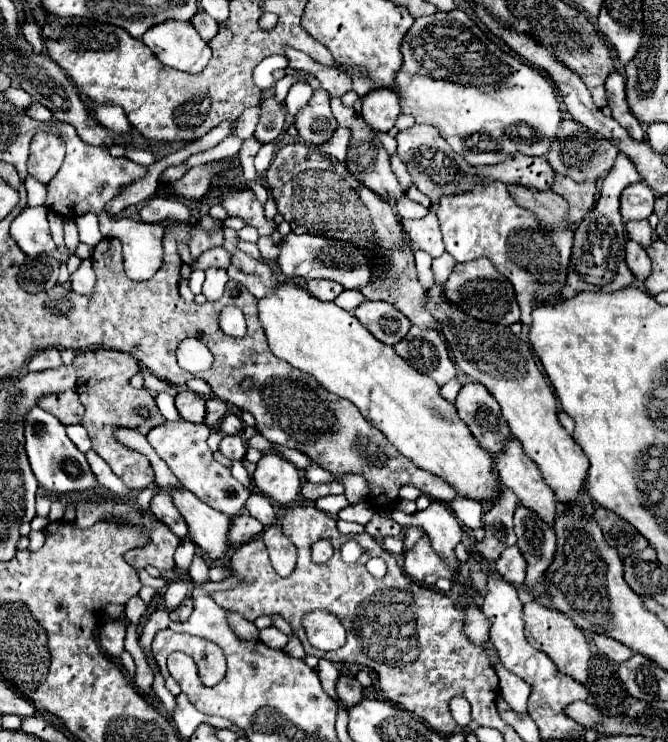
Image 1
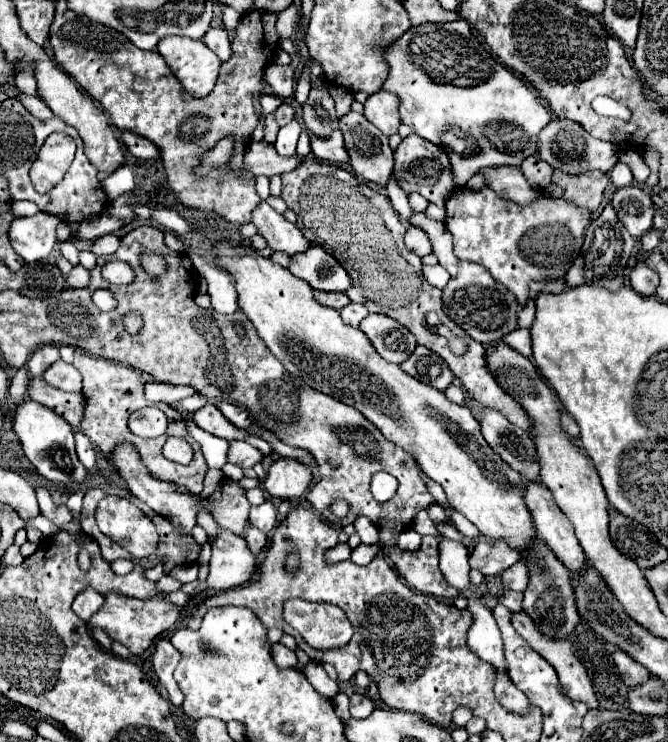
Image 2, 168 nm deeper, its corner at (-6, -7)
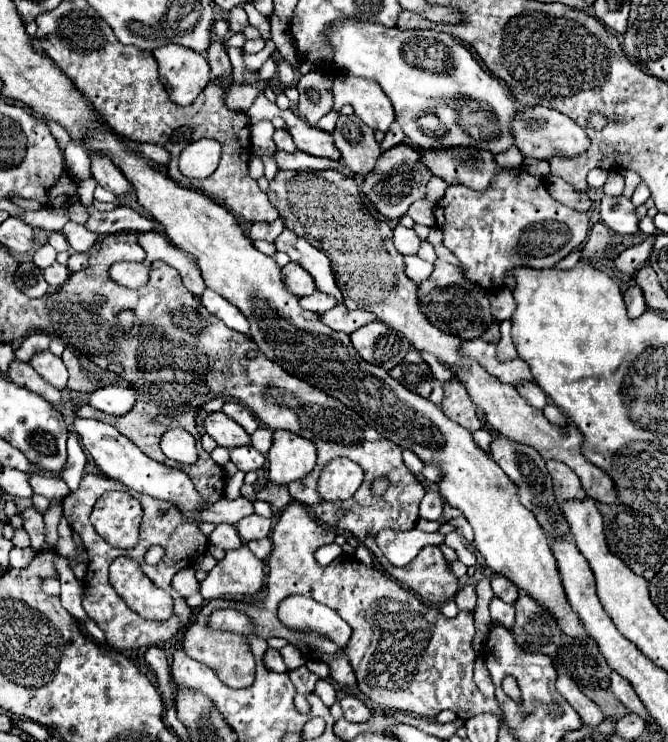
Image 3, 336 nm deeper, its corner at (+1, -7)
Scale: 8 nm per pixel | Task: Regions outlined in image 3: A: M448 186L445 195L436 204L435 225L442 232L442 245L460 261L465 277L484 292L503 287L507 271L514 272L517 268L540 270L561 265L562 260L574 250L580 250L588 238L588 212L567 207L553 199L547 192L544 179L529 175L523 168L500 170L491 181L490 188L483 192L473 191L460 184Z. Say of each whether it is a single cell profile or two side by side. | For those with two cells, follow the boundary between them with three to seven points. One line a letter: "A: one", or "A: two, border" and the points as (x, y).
A: one

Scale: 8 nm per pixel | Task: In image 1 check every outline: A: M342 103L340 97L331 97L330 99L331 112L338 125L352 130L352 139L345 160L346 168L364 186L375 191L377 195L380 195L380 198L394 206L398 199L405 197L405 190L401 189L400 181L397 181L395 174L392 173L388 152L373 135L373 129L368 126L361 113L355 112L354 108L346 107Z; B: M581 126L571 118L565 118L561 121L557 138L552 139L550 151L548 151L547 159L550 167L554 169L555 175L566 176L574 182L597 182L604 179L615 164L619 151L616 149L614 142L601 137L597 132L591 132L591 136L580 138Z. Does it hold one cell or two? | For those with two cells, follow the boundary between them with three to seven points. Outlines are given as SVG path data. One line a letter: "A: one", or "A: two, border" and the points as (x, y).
A: one
B: one

